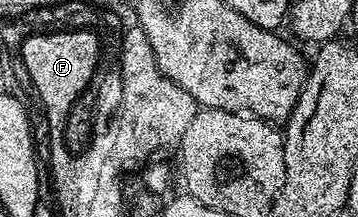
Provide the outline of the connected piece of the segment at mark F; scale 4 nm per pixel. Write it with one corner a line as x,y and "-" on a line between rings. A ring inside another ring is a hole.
71,30
69,32
51,32
49,34
30,33
21,44
21,57
27,66
32,80
34,93
37,92
45,110
49,133
48,144
59,140
61,148
69,146
67,141
67,120
71,110
76,107
79,96
90,82
97,62
101,59
101,49
94,31
-
67,94
67,100
61,96

